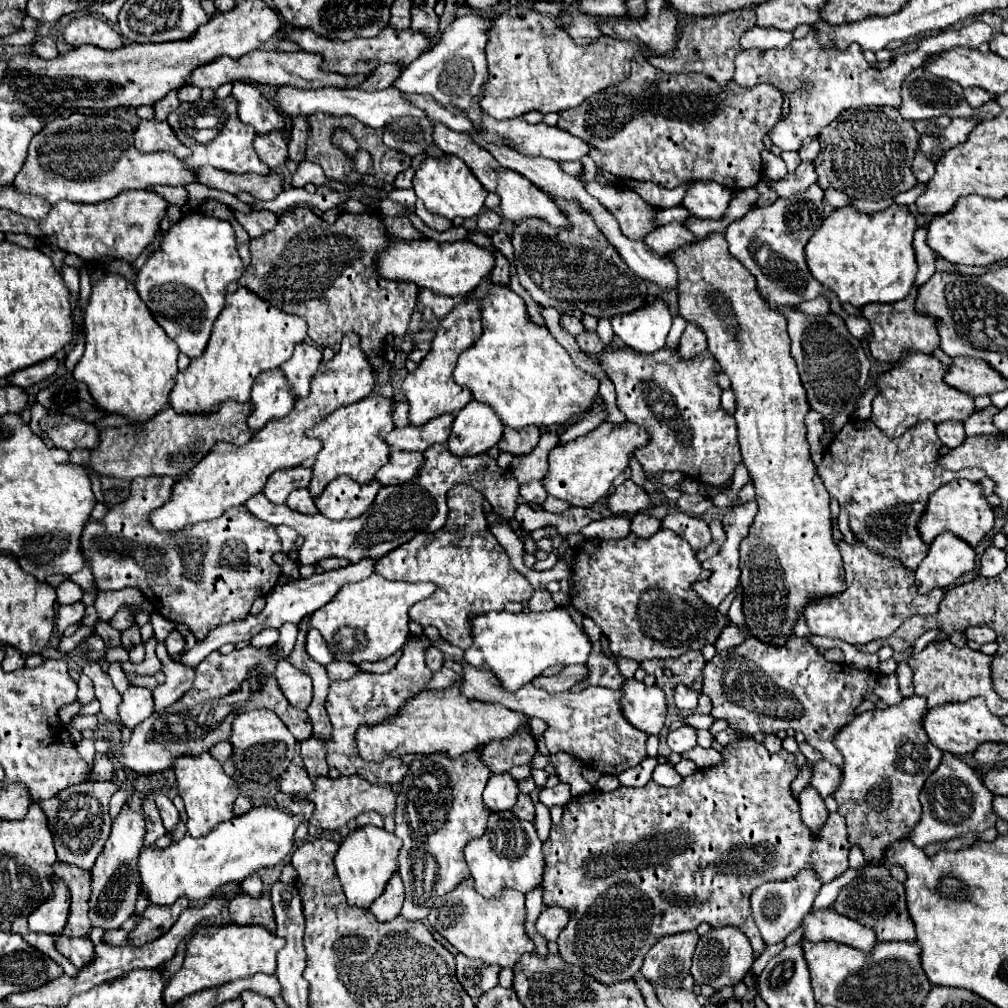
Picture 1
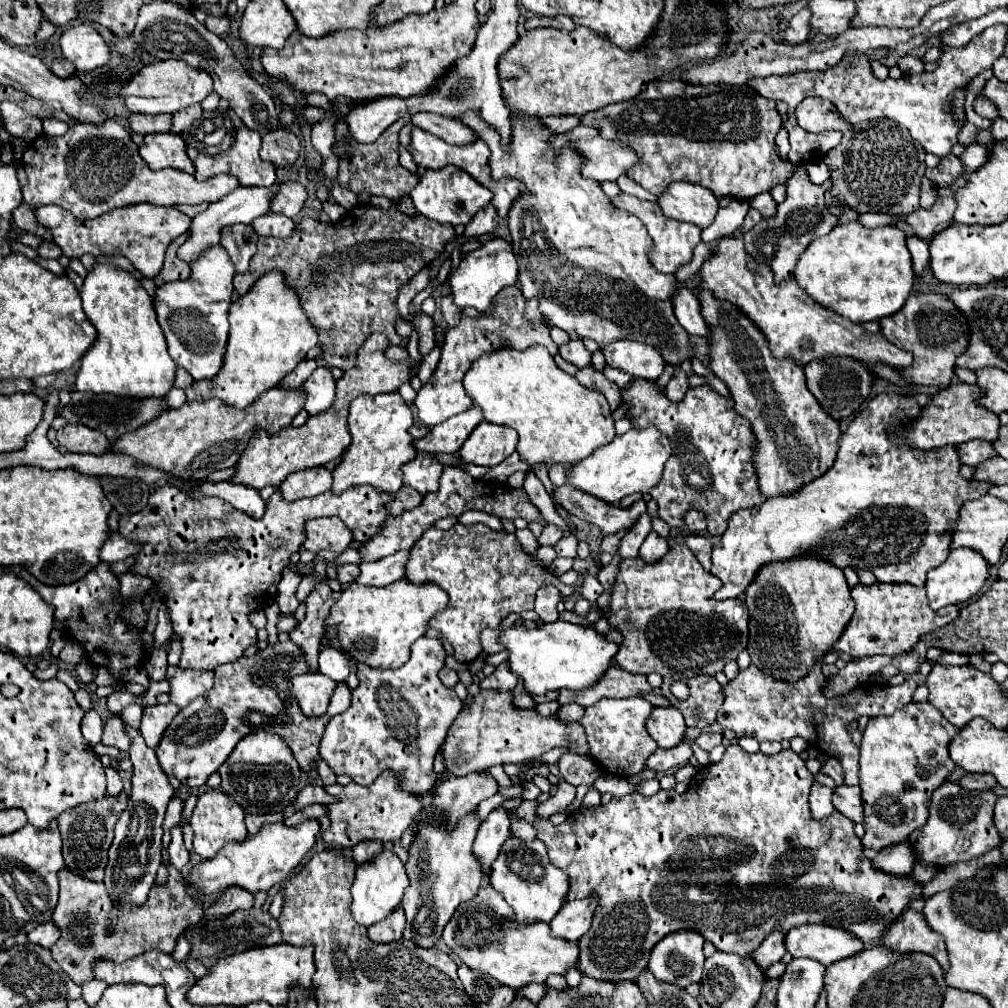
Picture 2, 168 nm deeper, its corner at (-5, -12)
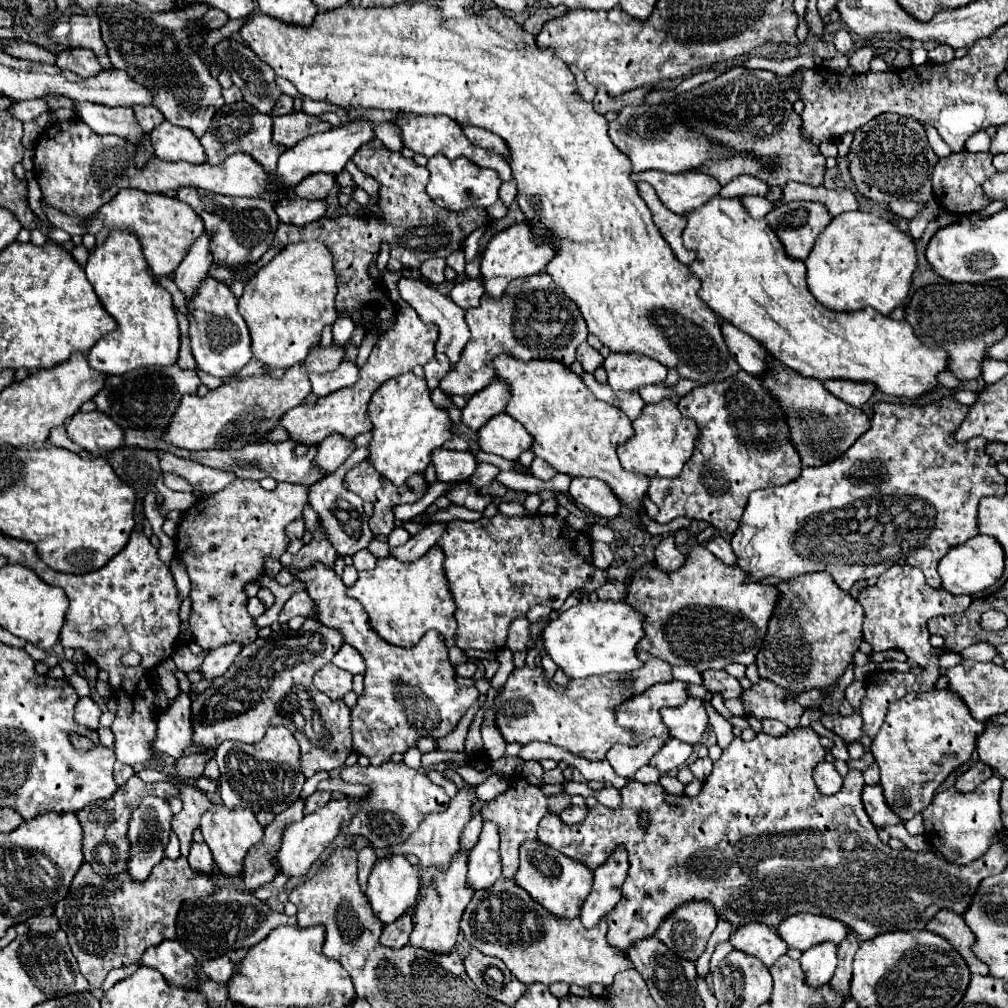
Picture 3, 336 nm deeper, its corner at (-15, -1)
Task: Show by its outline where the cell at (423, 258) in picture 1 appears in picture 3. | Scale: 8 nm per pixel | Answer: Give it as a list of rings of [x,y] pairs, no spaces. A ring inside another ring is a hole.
[[[519,223],[511,225],[509,229],[497,233],[485,247],[483,251],[483,261],[481,261],[481,277],[485,283],[485,291],[491,293],[493,297],[501,297],[509,281],[517,277],[531,277],[535,273],[545,271],[547,263],[555,257],[557,247],[553,247],[545,237],[535,237],[533,227],[529,223]]]

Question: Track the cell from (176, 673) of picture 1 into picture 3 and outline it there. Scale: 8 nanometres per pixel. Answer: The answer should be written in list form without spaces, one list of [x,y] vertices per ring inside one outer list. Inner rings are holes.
[[[223,645],[219,649],[213,649],[205,657],[199,671],[203,673],[205,679],[215,679],[215,677],[223,675],[229,669],[229,665],[235,661],[235,657],[239,655],[241,649],[243,649],[243,645]]]

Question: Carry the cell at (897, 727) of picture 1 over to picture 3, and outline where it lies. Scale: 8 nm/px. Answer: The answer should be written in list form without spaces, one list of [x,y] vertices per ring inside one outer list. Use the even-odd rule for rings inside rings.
[[[949,689],[907,693],[891,703],[885,723],[871,743],[871,753],[881,769],[881,787],[887,797],[887,805],[903,821],[921,813],[931,805],[937,787],[947,779],[947,775],[971,759],[975,741],[983,729],[985,725],[971,717],[963,699]]]

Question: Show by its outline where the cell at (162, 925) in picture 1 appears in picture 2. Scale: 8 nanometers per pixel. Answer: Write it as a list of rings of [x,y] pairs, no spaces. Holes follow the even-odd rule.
[[[169,866],[169,880],[165,886],[153,886],[143,906],[129,908],[119,908],[113,904],[101,882],[91,882],[75,876],[67,868],[63,868],[57,876],[61,892],[57,908],[53,912],[53,922],[61,928],[61,938],[55,946],[51,946],[51,954],[75,984],[83,984],[93,978],[91,960],[97,958],[125,962],[149,950],[171,954],[183,930],[197,924],[203,916],[201,902],[189,896],[183,874],[173,866]],[[109,926],[113,926],[113,932],[107,930]]]

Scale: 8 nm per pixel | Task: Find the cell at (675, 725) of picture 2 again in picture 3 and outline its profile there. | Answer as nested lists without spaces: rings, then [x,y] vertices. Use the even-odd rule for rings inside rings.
[[[689,699],[687,705],[663,709],[661,715],[665,715],[665,725],[669,727],[669,733],[679,741],[687,741],[689,745],[701,743],[703,733],[709,725],[709,715],[701,699]]]

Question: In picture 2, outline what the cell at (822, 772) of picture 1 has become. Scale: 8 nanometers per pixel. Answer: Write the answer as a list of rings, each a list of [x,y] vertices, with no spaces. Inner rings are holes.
[[[841,784],[833,790],[833,806],[853,822],[863,822],[861,812],[861,788]]]

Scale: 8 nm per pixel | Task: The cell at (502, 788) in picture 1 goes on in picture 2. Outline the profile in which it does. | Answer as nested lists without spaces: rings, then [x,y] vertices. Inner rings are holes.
[[[497,806],[495,810],[491,810],[491,814],[481,822],[473,844],[473,852],[481,860],[483,872],[489,872],[489,866],[497,858],[501,844],[509,838],[511,834],[509,824],[511,824],[509,810],[503,806]]]

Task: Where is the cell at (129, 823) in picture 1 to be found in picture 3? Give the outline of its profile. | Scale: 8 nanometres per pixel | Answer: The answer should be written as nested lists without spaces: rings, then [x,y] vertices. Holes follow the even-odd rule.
[[[145,797],[139,809],[133,811],[129,821],[129,841],[131,841],[131,859],[129,859],[129,873],[133,879],[143,881],[149,877],[151,869],[163,859],[165,847],[171,833],[171,809],[165,799],[159,797]]]

